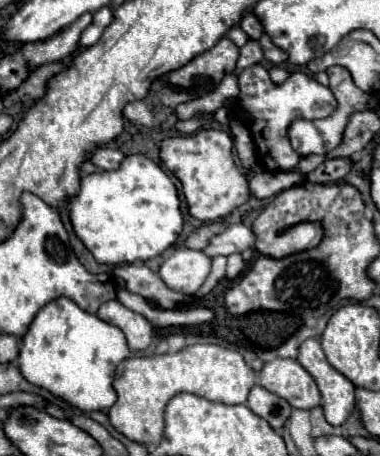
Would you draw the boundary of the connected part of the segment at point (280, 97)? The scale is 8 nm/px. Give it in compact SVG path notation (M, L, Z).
M255 64L251 68L245 68L243 74L239 76L239 96L237 96L237 106L241 110L251 112L251 134L255 140L255 146L259 150L259 160L265 168L271 170L291 170L299 162L299 154L291 148L289 142L289 126L299 120L321 120L329 118L335 108L335 96L331 90L323 84L319 84L313 76L307 76L303 72L293 72L281 86L275 86L267 74L267 70L261 64Z

